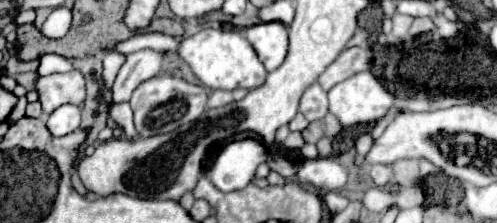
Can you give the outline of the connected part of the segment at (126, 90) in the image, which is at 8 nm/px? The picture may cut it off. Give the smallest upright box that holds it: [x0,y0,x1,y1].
[112,50,162,102]

